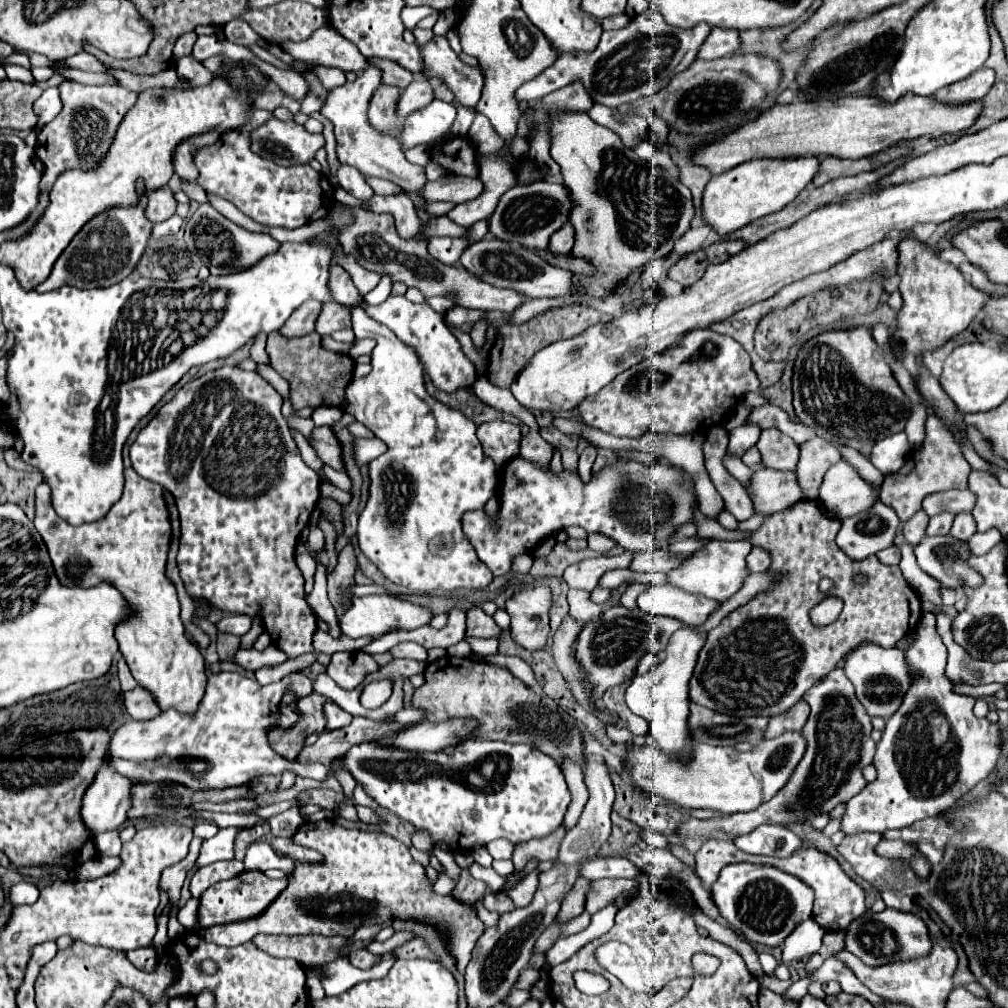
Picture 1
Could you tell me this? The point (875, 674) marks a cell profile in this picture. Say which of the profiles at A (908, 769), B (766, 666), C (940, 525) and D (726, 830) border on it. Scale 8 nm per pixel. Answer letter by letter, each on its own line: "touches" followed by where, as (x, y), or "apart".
A: touches (906, 689)
B: touches (880, 645)
C: apart
D: touches (855, 692)

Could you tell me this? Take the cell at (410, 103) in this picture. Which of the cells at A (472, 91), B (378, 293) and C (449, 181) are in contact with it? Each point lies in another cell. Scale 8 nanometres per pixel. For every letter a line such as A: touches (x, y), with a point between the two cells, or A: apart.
A: touches (425, 78)
B: apart
C: apart

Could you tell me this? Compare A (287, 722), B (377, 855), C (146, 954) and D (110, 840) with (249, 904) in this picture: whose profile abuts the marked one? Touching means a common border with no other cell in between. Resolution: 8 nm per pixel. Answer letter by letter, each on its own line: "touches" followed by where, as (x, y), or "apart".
A: apart
B: touches (252, 917)
C: apart
D: apart

